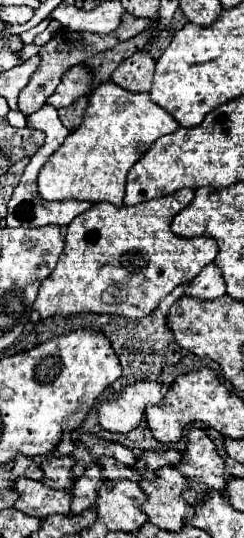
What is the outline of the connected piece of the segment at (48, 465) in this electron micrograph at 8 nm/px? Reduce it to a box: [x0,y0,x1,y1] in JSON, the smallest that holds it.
[40,457,72,489]

